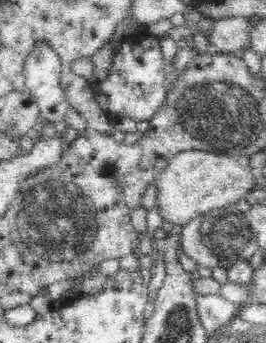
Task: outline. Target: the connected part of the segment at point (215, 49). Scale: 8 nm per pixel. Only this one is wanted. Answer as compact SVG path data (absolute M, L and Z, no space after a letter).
M227 16L215 19L206 34L213 53L240 53L250 42L250 24L247 17Z

